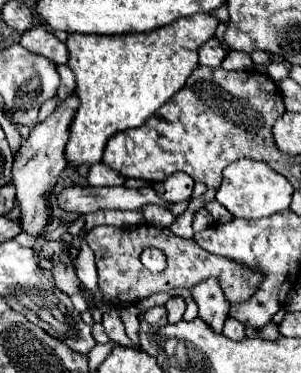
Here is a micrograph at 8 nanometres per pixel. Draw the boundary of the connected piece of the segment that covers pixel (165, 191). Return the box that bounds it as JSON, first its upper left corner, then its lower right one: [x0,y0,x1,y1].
[154,171,194,203]

